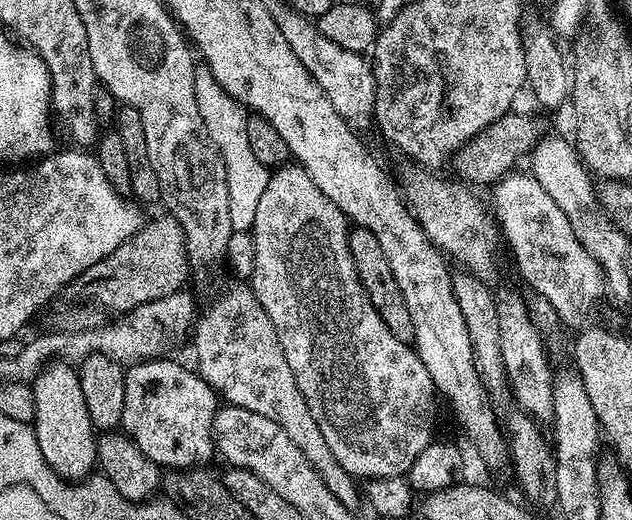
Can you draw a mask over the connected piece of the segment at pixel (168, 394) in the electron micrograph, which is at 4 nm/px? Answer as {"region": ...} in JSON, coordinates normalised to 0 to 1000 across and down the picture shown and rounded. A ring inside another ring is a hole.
{"region":[[[266,692],[225,694],[199,710],[191,823],[258,904],[293,906],[331,896],[342,879],[339,800],[345,796],[348,765],[305,708],[293,710]]]}

